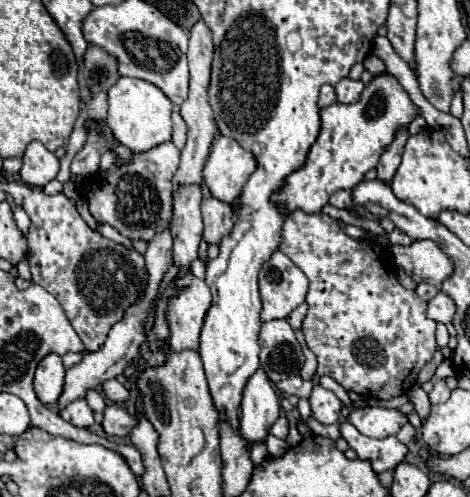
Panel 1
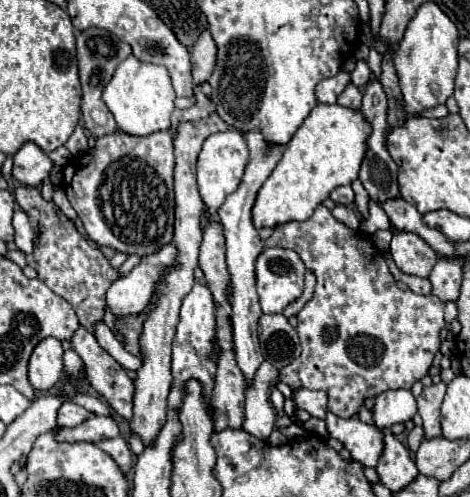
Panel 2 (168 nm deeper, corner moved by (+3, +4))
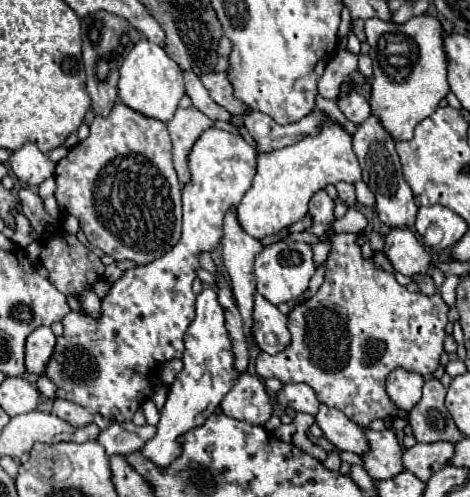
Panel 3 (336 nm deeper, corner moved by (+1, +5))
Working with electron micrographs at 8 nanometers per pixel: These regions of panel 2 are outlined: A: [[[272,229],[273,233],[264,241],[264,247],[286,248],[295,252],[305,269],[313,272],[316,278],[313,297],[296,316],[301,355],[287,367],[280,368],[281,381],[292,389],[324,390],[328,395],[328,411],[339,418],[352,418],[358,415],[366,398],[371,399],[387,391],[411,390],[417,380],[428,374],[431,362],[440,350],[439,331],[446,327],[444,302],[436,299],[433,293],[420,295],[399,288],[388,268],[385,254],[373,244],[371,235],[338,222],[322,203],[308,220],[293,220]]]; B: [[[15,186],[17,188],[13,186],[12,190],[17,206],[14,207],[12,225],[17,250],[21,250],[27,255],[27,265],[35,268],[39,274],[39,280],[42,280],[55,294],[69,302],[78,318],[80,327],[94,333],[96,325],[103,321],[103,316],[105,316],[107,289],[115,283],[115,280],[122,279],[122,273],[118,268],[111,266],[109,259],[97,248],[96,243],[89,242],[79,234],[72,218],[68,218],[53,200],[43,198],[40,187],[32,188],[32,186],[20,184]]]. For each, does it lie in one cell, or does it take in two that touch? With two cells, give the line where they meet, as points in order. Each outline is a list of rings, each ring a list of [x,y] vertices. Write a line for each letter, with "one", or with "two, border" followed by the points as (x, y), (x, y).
A: one
B: two, border (17, 206), (26, 215), (33, 233), (33, 246), (26, 254)

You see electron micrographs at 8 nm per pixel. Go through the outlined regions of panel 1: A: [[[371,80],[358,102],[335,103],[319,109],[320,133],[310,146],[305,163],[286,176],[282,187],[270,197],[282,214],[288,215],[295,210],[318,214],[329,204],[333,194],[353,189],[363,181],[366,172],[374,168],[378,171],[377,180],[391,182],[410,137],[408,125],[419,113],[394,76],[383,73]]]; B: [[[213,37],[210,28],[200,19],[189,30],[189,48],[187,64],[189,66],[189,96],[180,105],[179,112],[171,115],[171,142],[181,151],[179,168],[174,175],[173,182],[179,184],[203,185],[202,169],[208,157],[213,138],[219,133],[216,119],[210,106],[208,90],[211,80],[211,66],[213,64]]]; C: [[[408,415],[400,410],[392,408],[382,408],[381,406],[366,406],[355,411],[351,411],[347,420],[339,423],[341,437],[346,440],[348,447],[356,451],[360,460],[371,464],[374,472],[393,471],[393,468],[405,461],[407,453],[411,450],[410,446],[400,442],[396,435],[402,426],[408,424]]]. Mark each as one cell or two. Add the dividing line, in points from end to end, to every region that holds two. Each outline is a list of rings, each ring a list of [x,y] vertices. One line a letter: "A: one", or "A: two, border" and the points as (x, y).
A: two, border (407, 125), (402, 125), (394, 132), (393, 138), (383, 148), (376, 162), (376, 168)
B: two, border (177, 112), (181, 115), (187, 128), (186, 140), (181, 150)
C: two, border (345, 420), (362, 433), (372, 437), (395, 436)

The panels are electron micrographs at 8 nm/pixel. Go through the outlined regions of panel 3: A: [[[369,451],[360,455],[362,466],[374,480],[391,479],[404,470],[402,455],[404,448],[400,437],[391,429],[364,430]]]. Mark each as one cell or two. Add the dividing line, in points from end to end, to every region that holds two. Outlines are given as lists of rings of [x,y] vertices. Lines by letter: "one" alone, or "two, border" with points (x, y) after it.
A: one

